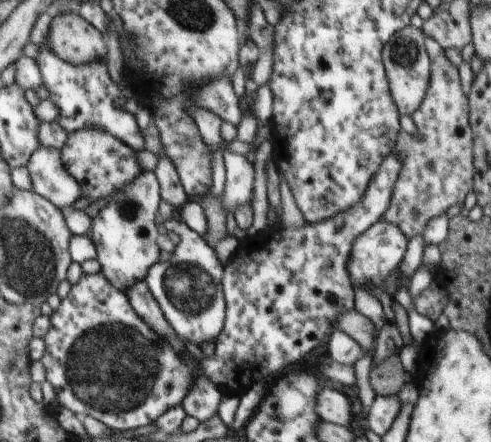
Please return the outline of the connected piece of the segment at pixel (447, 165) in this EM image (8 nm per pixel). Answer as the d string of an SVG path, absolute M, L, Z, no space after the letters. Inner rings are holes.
M426 38L427 48L431 60L431 79L426 96L418 110L411 114L422 140L416 140L410 134L400 130L397 143L392 151L398 151L403 158L403 167L393 188L390 208L383 214L380 221L388 221L399 226L402 232L410 240L417 234L422 234L428 221L442 212L447 212L451 206L464 204L468 192L474 190L474 165L473 165L473 132L469 123L469 99L460 83L458 69L450 64L445 55L445 49L433 38Z

